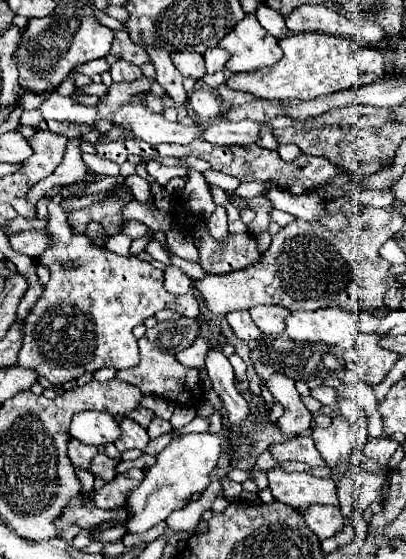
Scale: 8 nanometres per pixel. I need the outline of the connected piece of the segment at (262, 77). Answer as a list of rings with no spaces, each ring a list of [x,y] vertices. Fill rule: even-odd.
[[[318,32],[294,34],[280,40],[282,60],[268,70],[230,74],[226,86],[232,90],[250,92],[258,98],[300,98],[314,100],[322,94],[332,94],[346,88],[372,84],[386,76],[384,56],[374,48],[362,48],[352,40],[340,36],[326,36]]]

